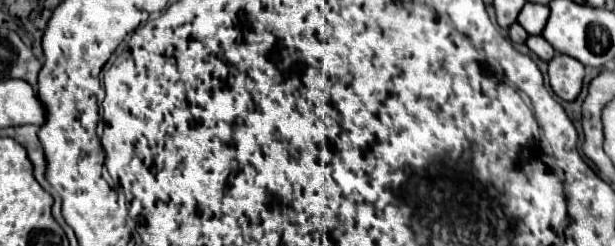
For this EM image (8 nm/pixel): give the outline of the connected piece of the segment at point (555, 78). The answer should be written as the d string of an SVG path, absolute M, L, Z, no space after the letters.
M555 54L549 62L547 74L551 88L559 98L571 102L579 96L583 86L583 64L579 64L579 60L565 54Z

